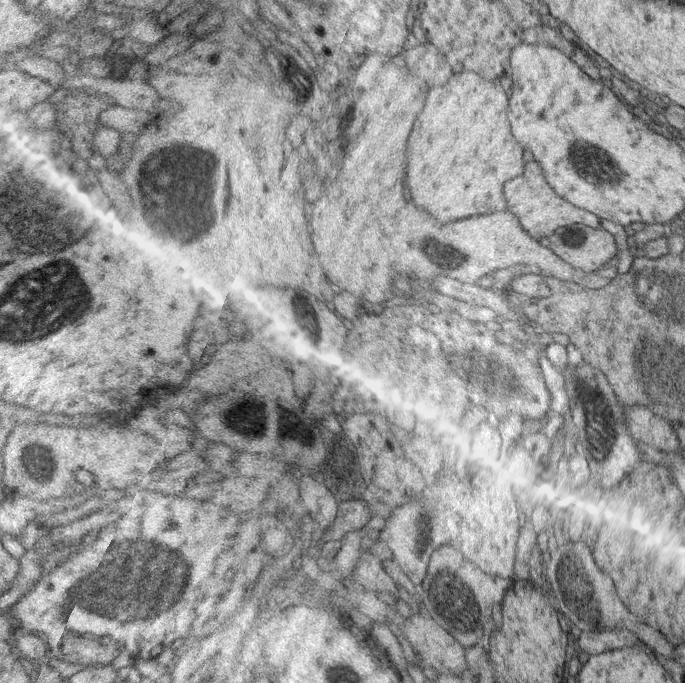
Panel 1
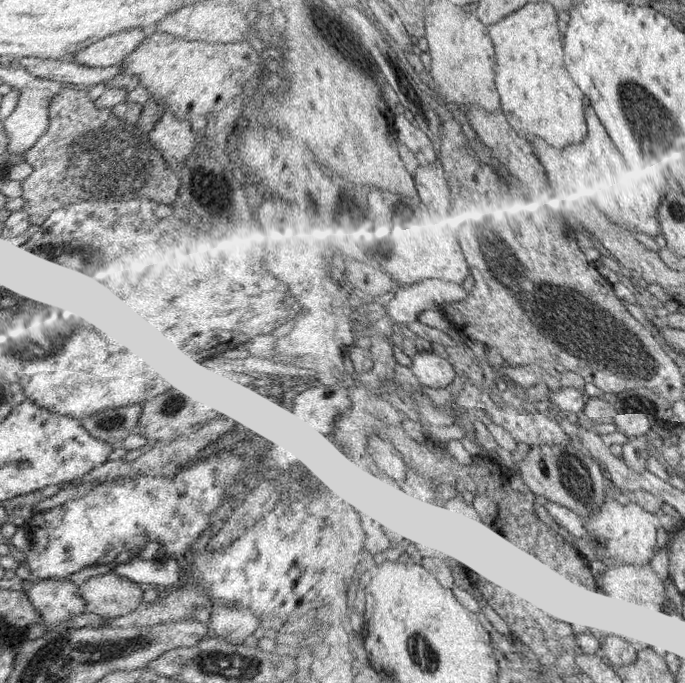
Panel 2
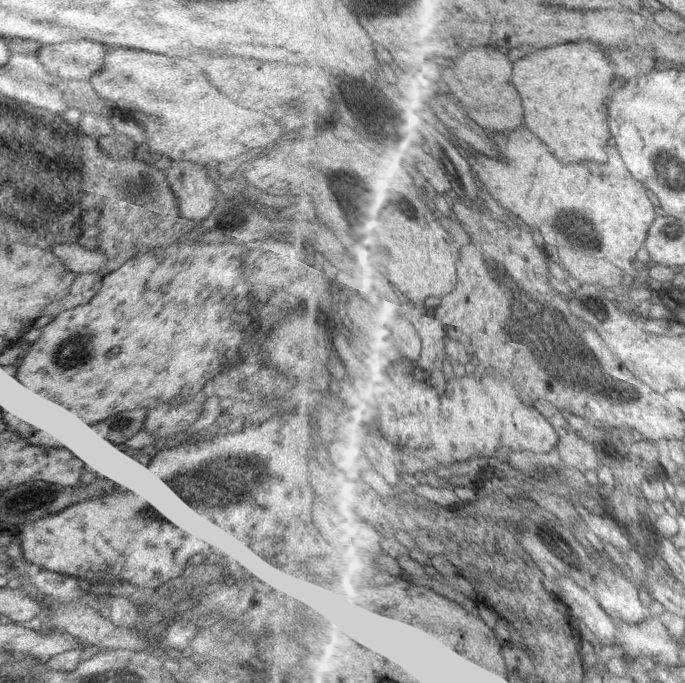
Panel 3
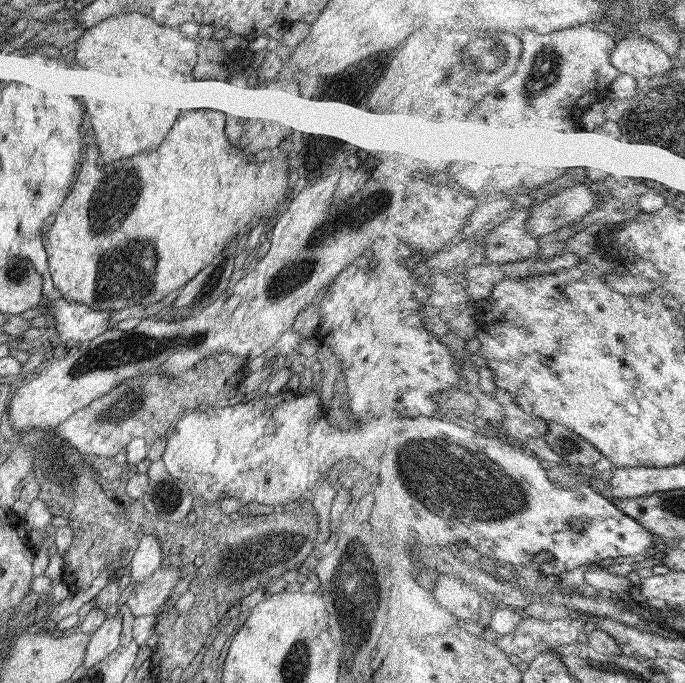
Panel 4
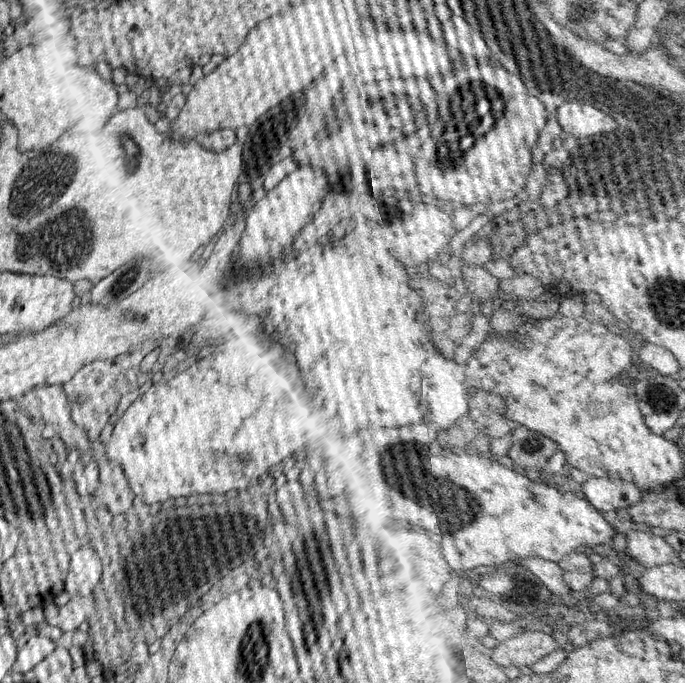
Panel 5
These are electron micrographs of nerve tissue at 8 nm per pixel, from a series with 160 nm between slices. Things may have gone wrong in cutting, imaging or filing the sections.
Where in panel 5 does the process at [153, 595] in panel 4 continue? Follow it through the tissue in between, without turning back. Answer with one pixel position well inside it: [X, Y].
[69, 617]

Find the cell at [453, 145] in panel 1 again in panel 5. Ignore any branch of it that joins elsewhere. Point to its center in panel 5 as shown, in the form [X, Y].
[44, 88]

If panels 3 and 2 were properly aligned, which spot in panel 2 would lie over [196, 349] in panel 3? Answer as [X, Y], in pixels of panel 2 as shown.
[192, 321]

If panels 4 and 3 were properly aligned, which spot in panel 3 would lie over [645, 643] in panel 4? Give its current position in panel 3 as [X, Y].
[38, 653]

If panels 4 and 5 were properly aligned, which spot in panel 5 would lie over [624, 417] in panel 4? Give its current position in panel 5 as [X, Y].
[592, 415]

